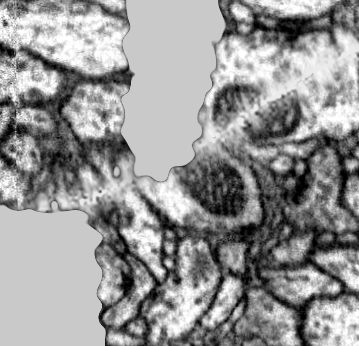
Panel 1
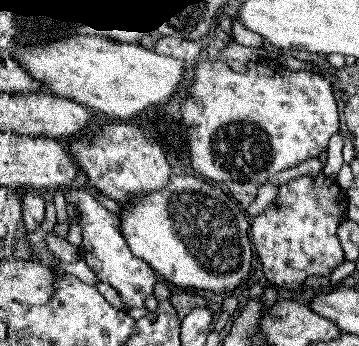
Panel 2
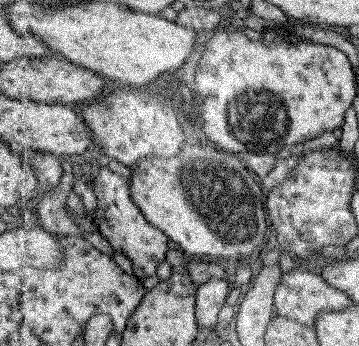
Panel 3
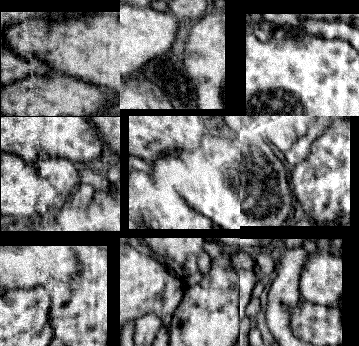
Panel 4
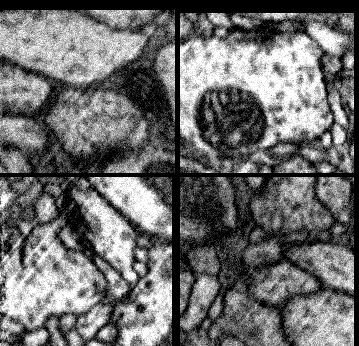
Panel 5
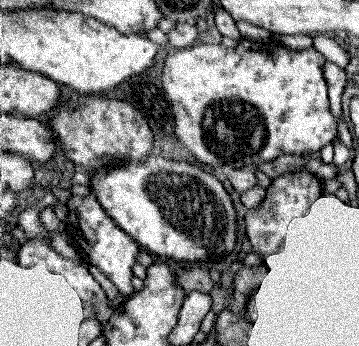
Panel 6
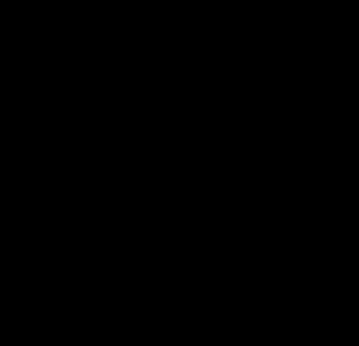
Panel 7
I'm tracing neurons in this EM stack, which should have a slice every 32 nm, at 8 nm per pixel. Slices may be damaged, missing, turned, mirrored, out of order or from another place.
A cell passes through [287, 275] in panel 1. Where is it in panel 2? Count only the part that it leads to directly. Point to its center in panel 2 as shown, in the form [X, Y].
[290, 326]

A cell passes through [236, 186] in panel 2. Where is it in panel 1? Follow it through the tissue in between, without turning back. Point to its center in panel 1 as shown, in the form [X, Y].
[282, 166]

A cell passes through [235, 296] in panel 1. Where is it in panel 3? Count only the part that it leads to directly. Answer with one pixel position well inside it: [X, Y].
[210, 297]

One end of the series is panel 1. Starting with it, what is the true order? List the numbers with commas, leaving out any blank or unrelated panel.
1, 5, 6, 4, 3, 2

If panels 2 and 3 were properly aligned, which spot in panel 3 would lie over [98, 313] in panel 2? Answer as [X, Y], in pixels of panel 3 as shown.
[112, 282]

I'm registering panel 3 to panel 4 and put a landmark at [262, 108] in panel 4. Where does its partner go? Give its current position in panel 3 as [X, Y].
[246, 105]

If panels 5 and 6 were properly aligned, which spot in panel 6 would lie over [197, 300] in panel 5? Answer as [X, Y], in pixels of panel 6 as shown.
[189, 316]

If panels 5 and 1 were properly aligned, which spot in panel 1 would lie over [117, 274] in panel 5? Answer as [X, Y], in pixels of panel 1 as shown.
[146, 269]

